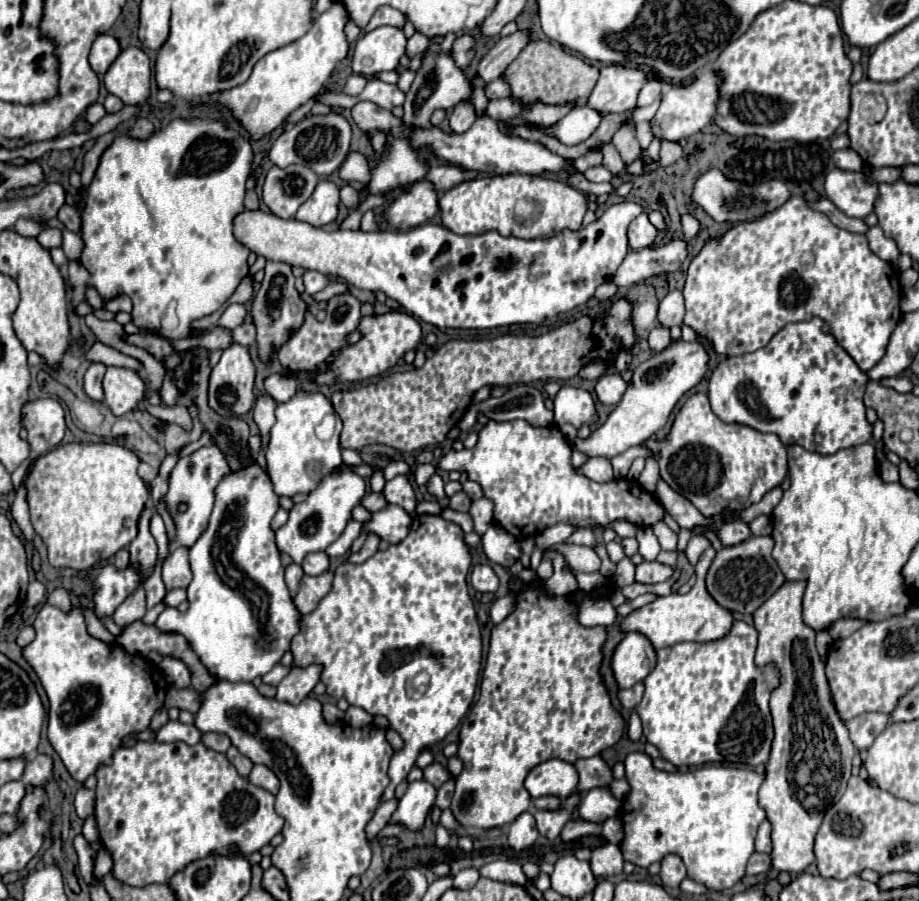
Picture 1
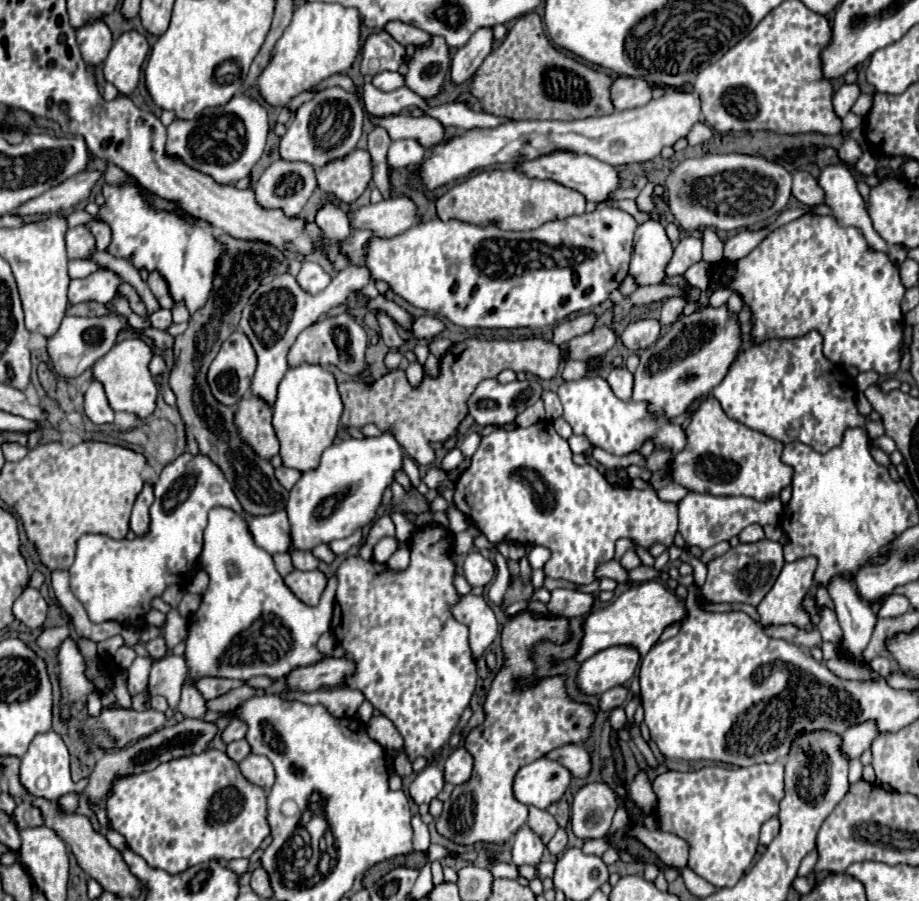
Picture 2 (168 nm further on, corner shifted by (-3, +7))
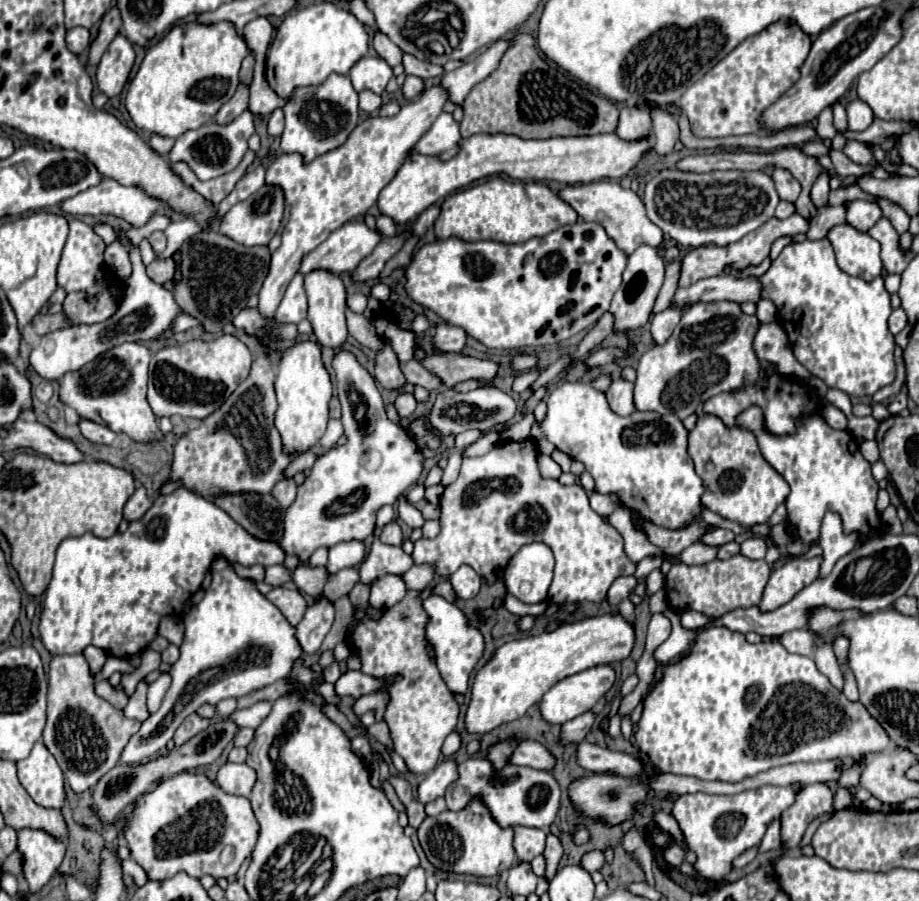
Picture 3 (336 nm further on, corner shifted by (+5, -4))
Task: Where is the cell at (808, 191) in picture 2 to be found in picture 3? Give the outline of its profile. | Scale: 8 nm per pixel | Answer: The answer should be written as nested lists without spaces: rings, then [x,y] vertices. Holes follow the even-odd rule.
[[[774,167],[772,173],[770,173],[770,177],[774,181],[774,187],[776,187],[780,199],[790,201],[790,203],[794,203],[798,199],[798,195],[800,195],[800,183],[792,177],[790,171]]]

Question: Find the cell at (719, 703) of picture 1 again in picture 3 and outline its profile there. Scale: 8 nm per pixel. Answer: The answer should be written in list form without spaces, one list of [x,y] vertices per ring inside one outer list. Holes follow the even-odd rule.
[[[726,627],[704,629],[698,635],[690,655],[684,657],[680,663],[664,669],[658,687],[652,689],[650,697],[644,703],[644,713],[642,713],[642,719],[638,721],[636,743],[638,743],[640,751],[644,751],[652,759],[654,767],[662,773],[690,775],[690,777],[698,777],[698,779],[726,781],[726,783],[738,783],[746,777],[754,777],[762,771],[768,771],[768,769],[778,767],[778,765],[800,763],[800,761],[826,761],[826,759],[838,759],[838,757],[858,757],[862,753],[880,753],[886,747],[890,747],[890,739],[888,739],[886,731],[880,727],[880,723],[868,715],[864,705],[860,705],[858,701],[856,703],[848,701],[842,691],[834,689],[830,685],[828,677],[818,671],[814,659],[804,657],[804,655],[792,655],[780,643],[756,643],[756,645],[752,645],[744,639],[744,635],[728,631]]]

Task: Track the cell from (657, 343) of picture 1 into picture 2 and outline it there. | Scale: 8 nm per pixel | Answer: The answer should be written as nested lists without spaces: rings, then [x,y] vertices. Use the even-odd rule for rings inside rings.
[[[636,320],[630,322],[626,326],[626,330],[622,332],[620,340],[624,342],[624,346],[628,346],[632,352],[640,352],[648,346],[652,346],[662,334],[662,324],[658,320]]]

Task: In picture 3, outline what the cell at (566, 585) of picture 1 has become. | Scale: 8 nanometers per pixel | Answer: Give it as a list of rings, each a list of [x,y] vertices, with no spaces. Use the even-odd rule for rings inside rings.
[[[526,439],[522,443],[500,443],[482,457],[466,457],[460,469],[458,479],[444,487],[440,497],[440,535],[436,539],[420,539],[414,543],[412,559],[416,565],[432,565],[436,575],[448,577],[460,565],[470,565],[474,571],[488,583],[498,581],[498,569],[504,569],[508,559],[522,547],[532,541],[546,543],[556,557],[554,581],[548,591],[548,599],[554,603],[578,603],[594,601],[602,603],[610,583],[620,575],[632,575],[636,565],[624,553],[622,535],[610,525],[604,523],[604,517],[594,513],[588,503],[588,495],[580,485],[562,485],[556,479],[542,479],[538,473],[538,451],[534,441]],[[526,515],[526,521],[524,521]],[[522,517],[522,523],[514,525],[514,519]],[[516,527],[516,529],[514,529]]]

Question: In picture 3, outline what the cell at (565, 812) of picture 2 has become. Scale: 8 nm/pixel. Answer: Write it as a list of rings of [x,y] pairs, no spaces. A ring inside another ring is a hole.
[[[548,833],[544,859],[546,859],[546,873],[544,873],[544,877],[550,881],[550,879],[556,875],[558,863],[560,863],[560,859],[562,859],[562,845],[560,845],[560,839],[554,837],[552,833]]]

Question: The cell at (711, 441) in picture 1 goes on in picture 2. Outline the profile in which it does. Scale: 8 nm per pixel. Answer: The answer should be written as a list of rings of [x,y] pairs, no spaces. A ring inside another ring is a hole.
[[[714,396],[704,398],[694,410],[692,422],[686,428],[686,440],[688,444],[684,446],[684,452],[678,452],[676,458],[672,460],[672,476],[674,482],[688,488],[690,492],[712,494],[712,496],[750,496],[756,500],[766,500],[770,496],[780,494],[780,490],[792,482],[794,468],[782,462],[784,444],[728,418]]]

